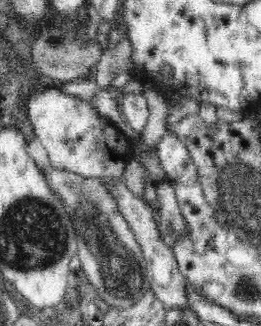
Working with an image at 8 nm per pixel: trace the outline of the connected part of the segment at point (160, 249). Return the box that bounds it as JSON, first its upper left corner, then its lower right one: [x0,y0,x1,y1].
[106,182,191,310]

